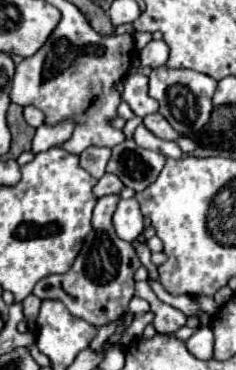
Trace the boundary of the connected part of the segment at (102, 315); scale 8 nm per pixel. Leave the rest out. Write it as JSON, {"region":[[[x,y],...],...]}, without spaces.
{"region":[[[119,194],[103,196],[97,200],[97,206],[93,210],[93,232],[85,238],[85,244],[71,270],[65,274],[45,276],[33,288],[33,294],[37,298],[61,300],[73,316],[85,318],[97,328],[117,320],[121,314],[127,312],[127,304],[133,298],[133,274],[141,266],[133,246],[121,240],[113,230],[111,218],[117,208],[117,202]]]}

